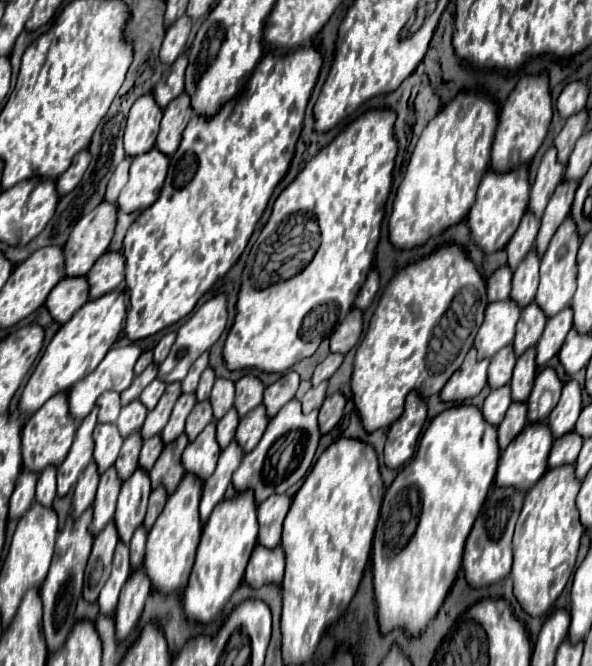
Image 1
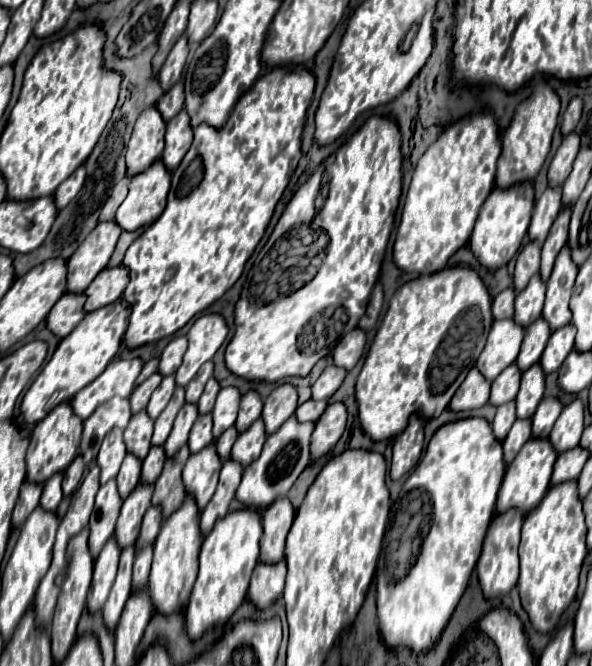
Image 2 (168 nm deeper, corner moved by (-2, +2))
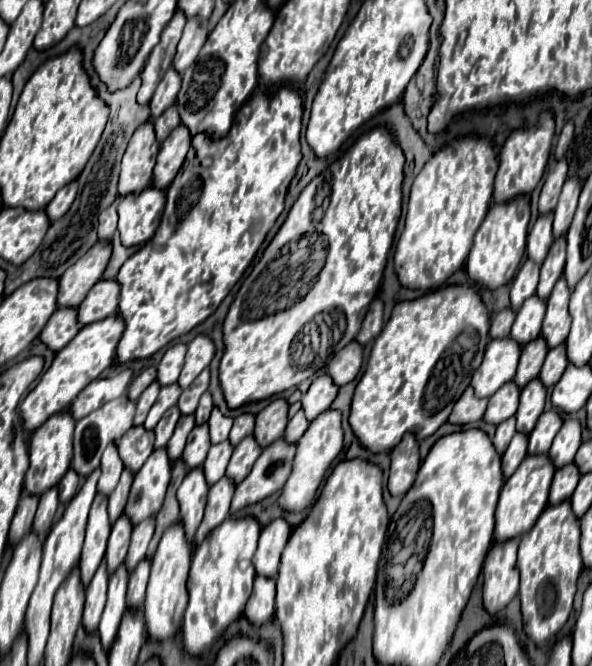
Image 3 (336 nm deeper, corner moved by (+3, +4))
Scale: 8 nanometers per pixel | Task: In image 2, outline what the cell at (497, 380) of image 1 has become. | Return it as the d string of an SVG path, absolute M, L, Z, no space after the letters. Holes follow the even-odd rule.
M508 365L494 381L492 381L492 391L490 391L490 403L496 407L496 405L502 405L506 401L512 401L516 399L516 393L518 393L518 387L520 387L520 369L518 365Z

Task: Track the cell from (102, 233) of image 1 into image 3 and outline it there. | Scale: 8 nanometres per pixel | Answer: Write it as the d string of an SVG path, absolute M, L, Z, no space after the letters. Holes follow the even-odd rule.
M95 243L85 257L71 265L59 279L59 307L79 307L89 289L103 277L107 261L111 257L109 243Z

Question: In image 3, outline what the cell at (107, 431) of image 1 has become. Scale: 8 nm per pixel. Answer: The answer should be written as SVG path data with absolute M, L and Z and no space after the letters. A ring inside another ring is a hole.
M109 443L109 447L103 453L103 459L101 459L101 479L97 483L97 491L101 495L111 495L113 487L117 487L117 483L119 483L121 471L123 471L123 461L117 455L115 443Z

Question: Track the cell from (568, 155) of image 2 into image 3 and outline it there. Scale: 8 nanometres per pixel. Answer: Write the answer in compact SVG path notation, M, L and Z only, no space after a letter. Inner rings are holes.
M561 159L543 183L541 197L539 197L539 213L541 215L547 215L557 207L557 199L559 199L559 193L561 193L565 179L567 179L567 161Z

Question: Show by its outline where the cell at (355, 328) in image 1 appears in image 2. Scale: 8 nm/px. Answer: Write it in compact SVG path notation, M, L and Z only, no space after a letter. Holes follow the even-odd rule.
M360 327L352 329L334 347L334 353L332 353L334 355L334 365L340 365L344 369L352 369L358 363L358 359L362 357L362 353L364 353L364 345L366 345L364 331Z

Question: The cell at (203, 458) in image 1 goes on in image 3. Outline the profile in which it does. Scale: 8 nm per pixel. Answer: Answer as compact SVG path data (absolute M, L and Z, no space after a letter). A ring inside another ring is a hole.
M203 469L189 471L177 491L177 497L181 503L181 523L183 523L185 537L189 543L193 543L195 531L203 519L207 493L209 493L209 485L205 481Z

